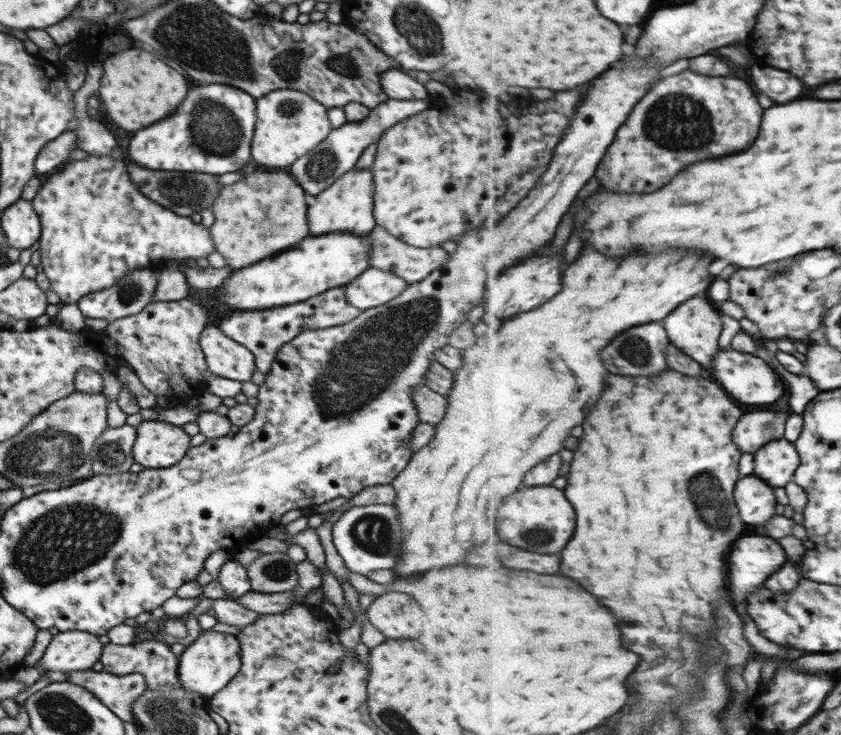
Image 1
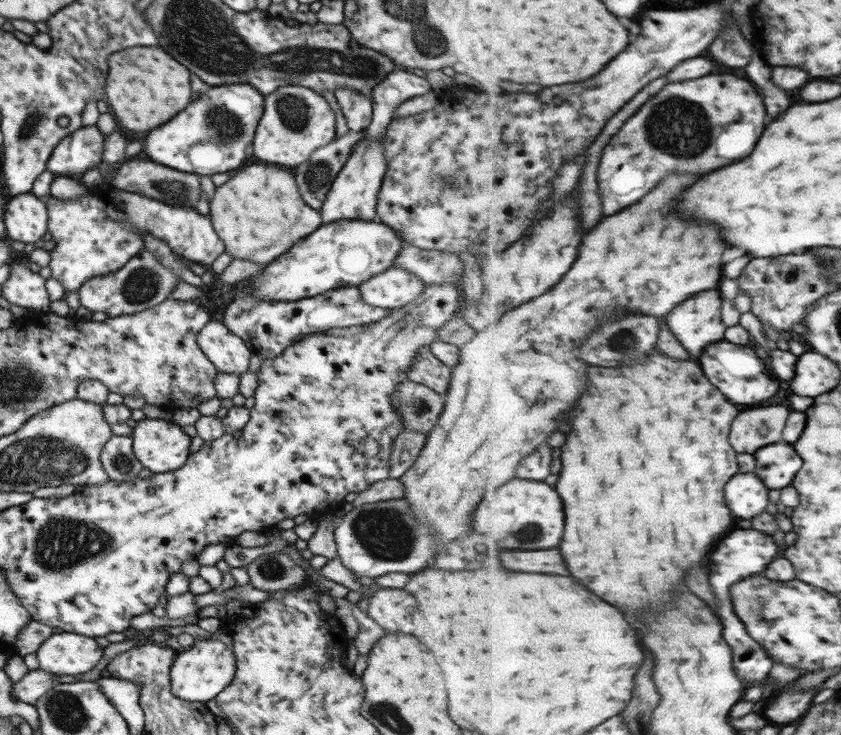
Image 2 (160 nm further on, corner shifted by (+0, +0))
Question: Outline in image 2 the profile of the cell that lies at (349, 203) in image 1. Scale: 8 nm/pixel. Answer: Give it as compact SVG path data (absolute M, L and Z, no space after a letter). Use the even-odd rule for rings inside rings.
M385 134L376 141L368 141L363 136L352 146L347 160L332 180L322 207L319 209L320 222L329 224L329 222L339 220L363 220L363 222L379 223L375 207L377 193L387 168L384 157L384 139Z

